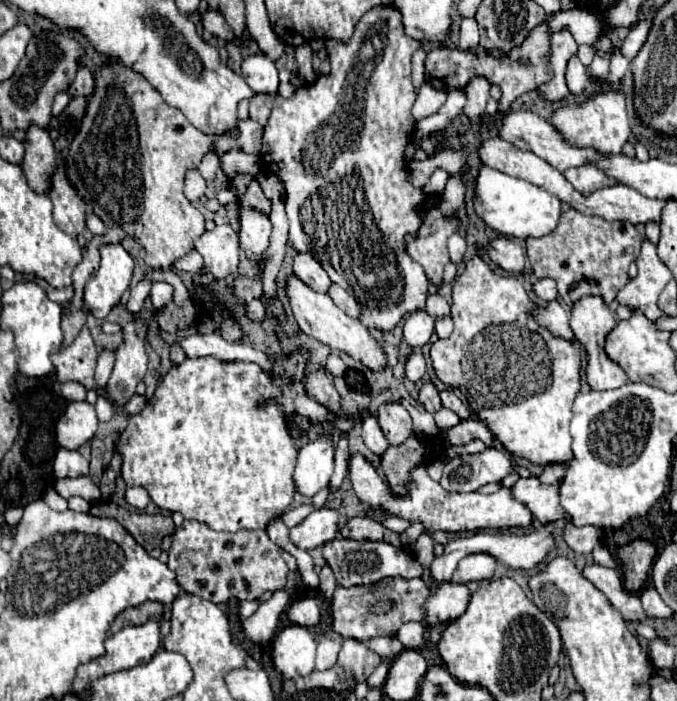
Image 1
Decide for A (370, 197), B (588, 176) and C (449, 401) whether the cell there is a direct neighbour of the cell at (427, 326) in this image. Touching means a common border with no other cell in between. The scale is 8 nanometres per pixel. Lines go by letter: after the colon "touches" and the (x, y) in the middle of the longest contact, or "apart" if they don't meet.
A: touches (413, 311)
B: apart
C: apart

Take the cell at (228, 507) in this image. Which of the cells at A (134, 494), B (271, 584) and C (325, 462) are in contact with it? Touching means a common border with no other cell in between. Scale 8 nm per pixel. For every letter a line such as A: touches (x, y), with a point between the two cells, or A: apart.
A: touches (142, 487)
B: touches (222, 530)
C: touches (293, 471)

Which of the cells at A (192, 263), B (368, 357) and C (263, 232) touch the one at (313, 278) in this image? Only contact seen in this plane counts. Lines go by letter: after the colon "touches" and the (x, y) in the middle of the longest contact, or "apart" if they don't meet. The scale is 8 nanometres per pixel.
A: apart
B: touches (308, 285)
C: apart

